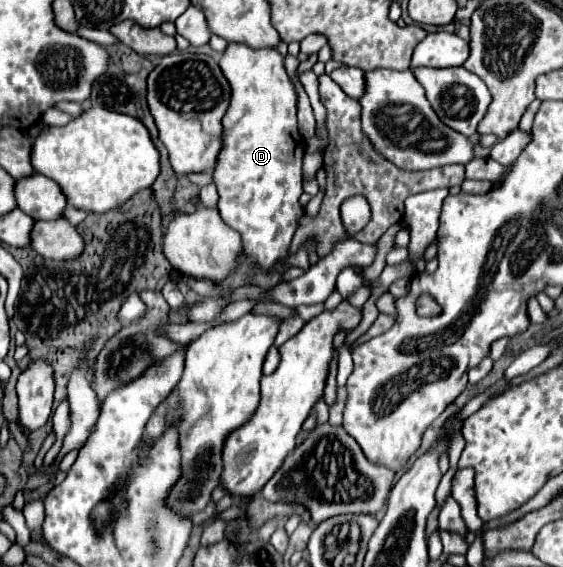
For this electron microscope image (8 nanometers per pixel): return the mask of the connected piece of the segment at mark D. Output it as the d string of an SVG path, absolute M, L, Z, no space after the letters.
M231 43L223 51L219 65L225 77L231 81L231 105L223 117L225 127L225 145L223 153L219 155L219 165L213 171L215 185L219 191L219 213L221 219L237 229L243 237L245 257L237 267L237 273L221 281L219 287L235 289L241 285L259 285L271 289L279 283L279 273L263 273L269 271L277 259L287 257L293 233L303 217L303 207L299 205L299 197L303 193L301 181L301 163L305 153L305 141L301 145L301 133L297 129L297 93L291 77L285 69L285 55L281 55L275 47L267 49L253 49L245 43Z

